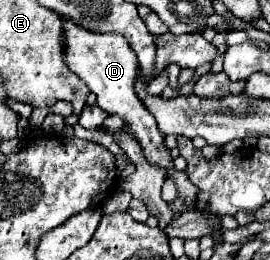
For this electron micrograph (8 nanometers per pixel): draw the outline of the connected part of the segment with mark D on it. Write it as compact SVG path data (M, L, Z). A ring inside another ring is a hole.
M71 20L63 22L63 34L67 36L67 66L89 86L89 90L97 96L97 106L103 108L107 114L117 114L123 118L123 122L133 130L133 136L143 148L143 154L149 164L157 168L167 170L167 178L175 182L177 186L177 198L169 202L169 208L173 214L183 214L183 212L199 212L207 214L205 210L199 210L199 188L191 184L187 172L175 170L171 150L165 146L165 136L159 134L157 122L151 116L151 112L145 108L141 98L137 96L135 84L141 78L139 72L139 62L135 52L131 52L131 46L123 36L119 34L97 34L97 32L87 32L85 28L75 26Z

